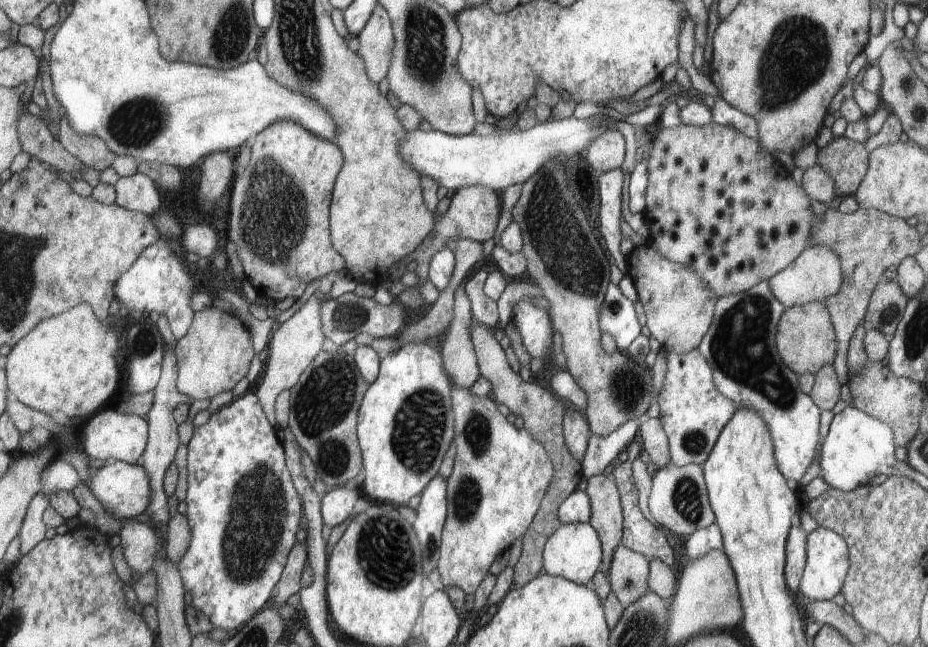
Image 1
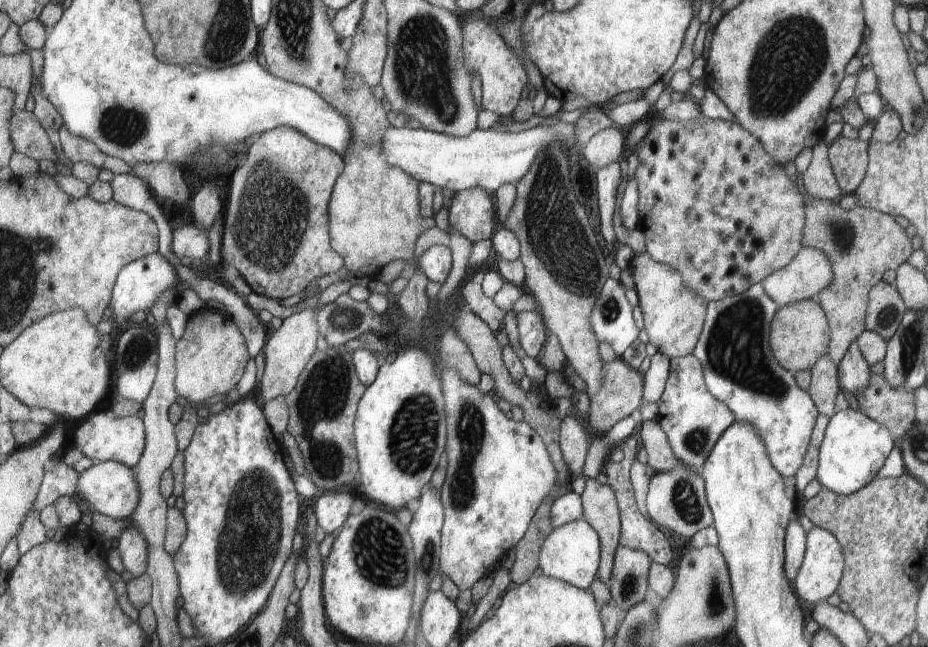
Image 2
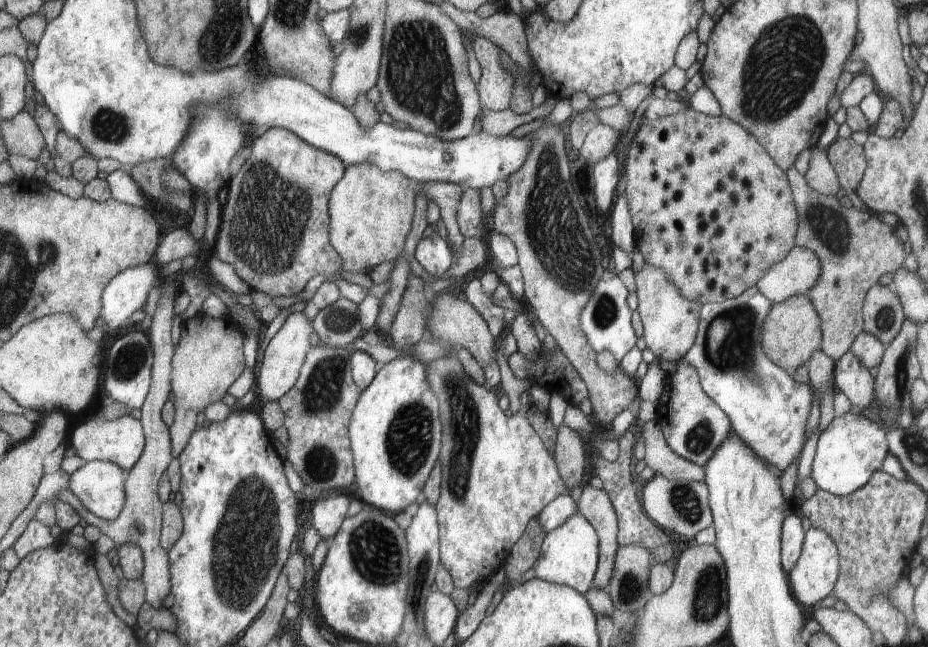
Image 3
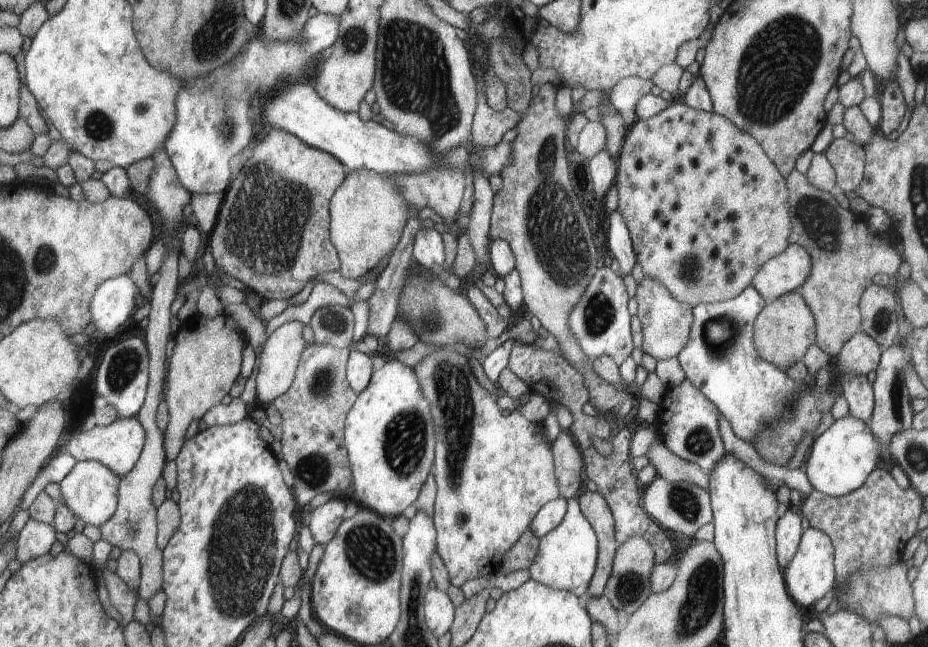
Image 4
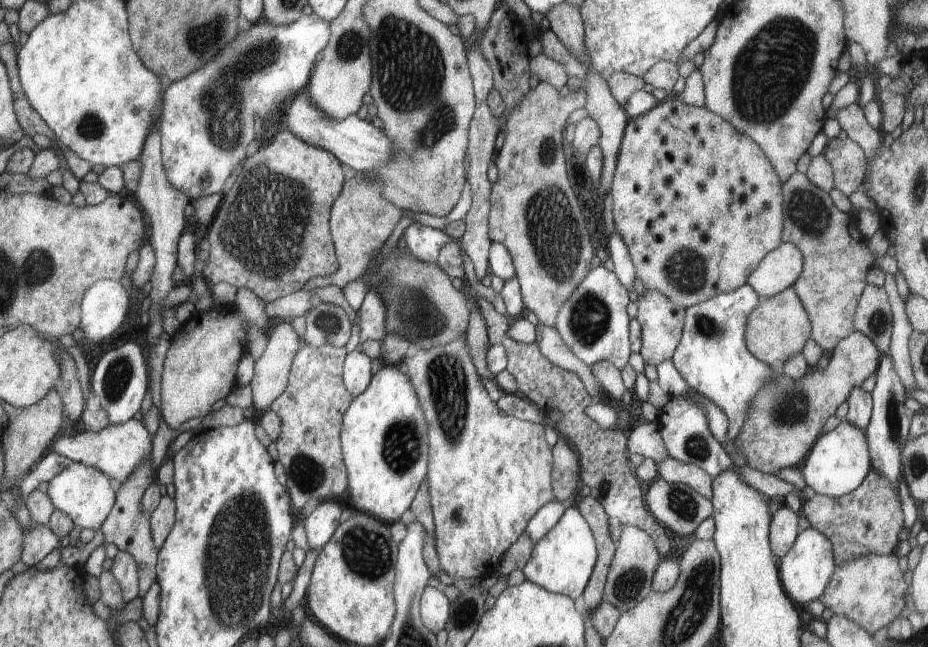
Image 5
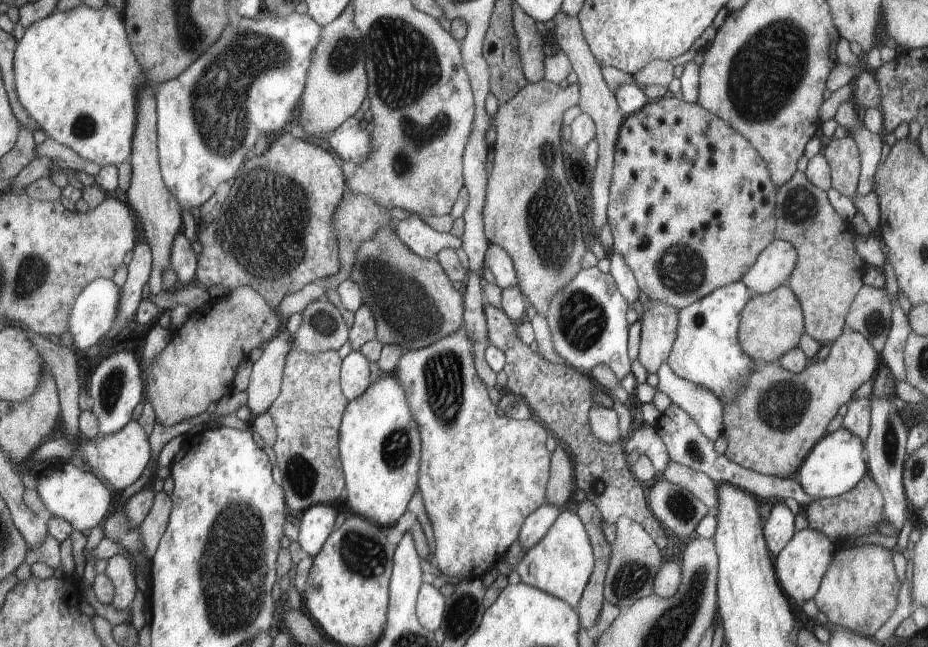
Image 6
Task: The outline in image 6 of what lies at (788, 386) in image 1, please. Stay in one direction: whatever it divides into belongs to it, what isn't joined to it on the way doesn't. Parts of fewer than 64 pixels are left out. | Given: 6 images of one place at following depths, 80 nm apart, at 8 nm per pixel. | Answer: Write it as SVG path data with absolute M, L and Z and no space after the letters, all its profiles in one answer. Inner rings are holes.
M735 281L713 290L699 301L678 310L677 338L666 363L678 377L704 387L721 401L730 403L744 390L754 362L739 346L739 313L755 294L744 282Z

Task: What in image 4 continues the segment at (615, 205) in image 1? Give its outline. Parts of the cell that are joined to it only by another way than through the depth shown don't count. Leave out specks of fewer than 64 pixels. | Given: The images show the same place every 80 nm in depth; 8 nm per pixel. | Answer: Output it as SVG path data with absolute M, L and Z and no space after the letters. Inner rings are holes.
M605 149L599 150L597 154L593 154L593 156L588 159L586 172L598 201L604 200L606 193L613 185L615 168L616 164L613 164L611 156L607 154Z

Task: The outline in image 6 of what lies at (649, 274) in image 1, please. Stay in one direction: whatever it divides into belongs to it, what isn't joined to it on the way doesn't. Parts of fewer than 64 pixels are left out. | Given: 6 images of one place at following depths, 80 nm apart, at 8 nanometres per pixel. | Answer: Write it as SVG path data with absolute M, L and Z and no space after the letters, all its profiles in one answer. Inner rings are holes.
M649 301L643 308L640 324L638 360L647 373L656 372L668 360L677 338L678 309L663 301Z

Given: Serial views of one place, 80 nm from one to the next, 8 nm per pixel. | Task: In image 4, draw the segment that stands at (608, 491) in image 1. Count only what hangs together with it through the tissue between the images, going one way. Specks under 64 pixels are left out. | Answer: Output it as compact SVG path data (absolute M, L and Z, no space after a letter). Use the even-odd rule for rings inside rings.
M584 490L578 499L580 511L596 532L597 541L596 573L592 575L585 594L587 597L601 596L609 574L612 573L613 552L616 552L615 548L617 548L612 512L603 496L597 494L597 491Z

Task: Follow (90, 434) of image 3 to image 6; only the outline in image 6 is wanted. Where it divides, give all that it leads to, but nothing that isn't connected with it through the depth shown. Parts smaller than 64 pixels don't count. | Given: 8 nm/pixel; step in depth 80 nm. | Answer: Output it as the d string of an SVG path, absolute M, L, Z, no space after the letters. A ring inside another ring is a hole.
M132 420L114 433L103 435L102 437L89 440L84 437L77 438L77 441L72 441L65 436L55 438L44 442L39 449L28 459L32 459L32 464L29 470L36 462L43 462L47 458L55 458L58 461L71 460L74 457L81 457L88 467L95 468L96 472L101 475L109 484L112 484L117 490L125 490L127 486L135 484L141 474L145 472L147 464L152 460L152 444L150 435L147 434L145 427L137 420Z

